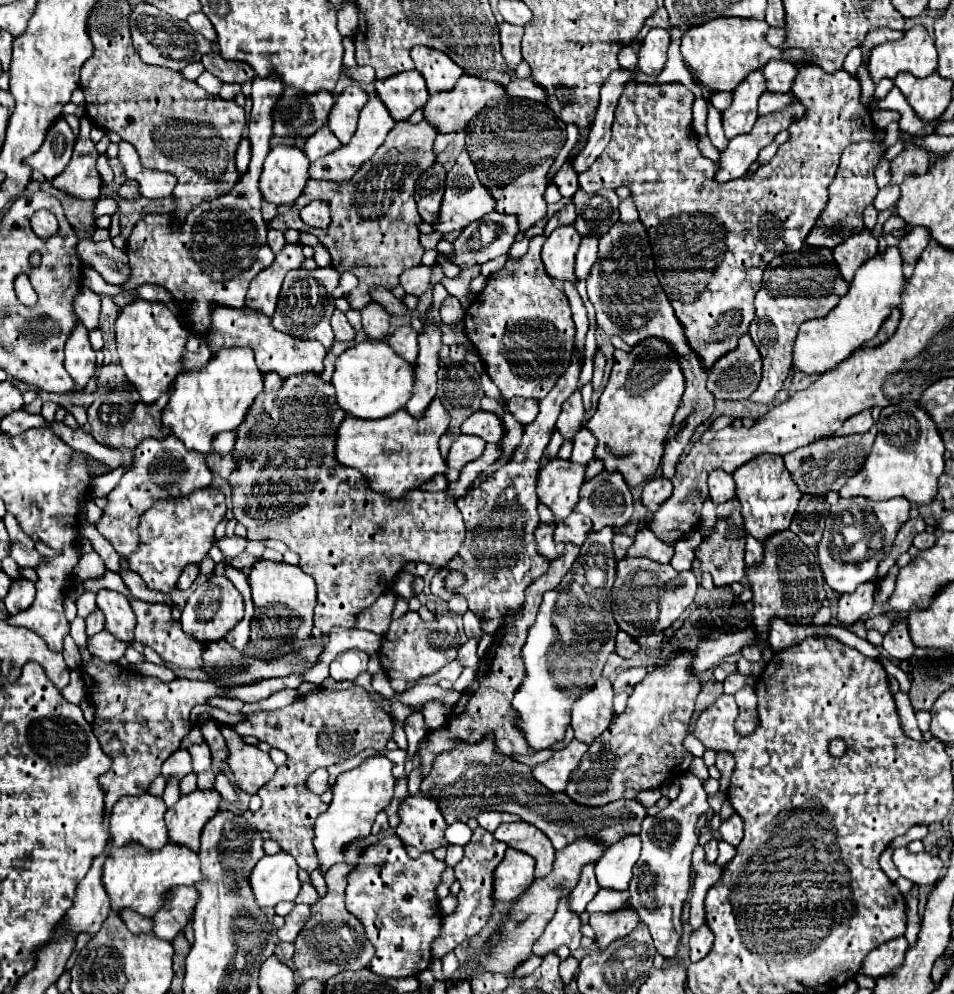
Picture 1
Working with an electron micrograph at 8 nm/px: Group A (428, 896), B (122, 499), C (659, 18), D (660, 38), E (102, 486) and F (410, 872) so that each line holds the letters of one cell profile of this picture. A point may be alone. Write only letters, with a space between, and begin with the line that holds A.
A F
B
C
D
E

